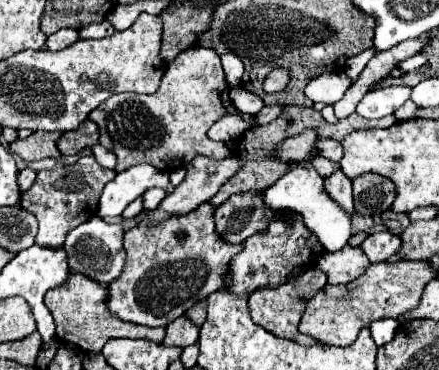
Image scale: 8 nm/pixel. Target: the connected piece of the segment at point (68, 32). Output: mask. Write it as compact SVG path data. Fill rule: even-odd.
M61 28L61 30L57 30L55 34L47 36L45 48L47 48L47 50L57 52L57 50L63 50L63 48L71 46L71 44L73 44L73 42L77 42L77 40L79 40L77 30L73 30L73 28Z

